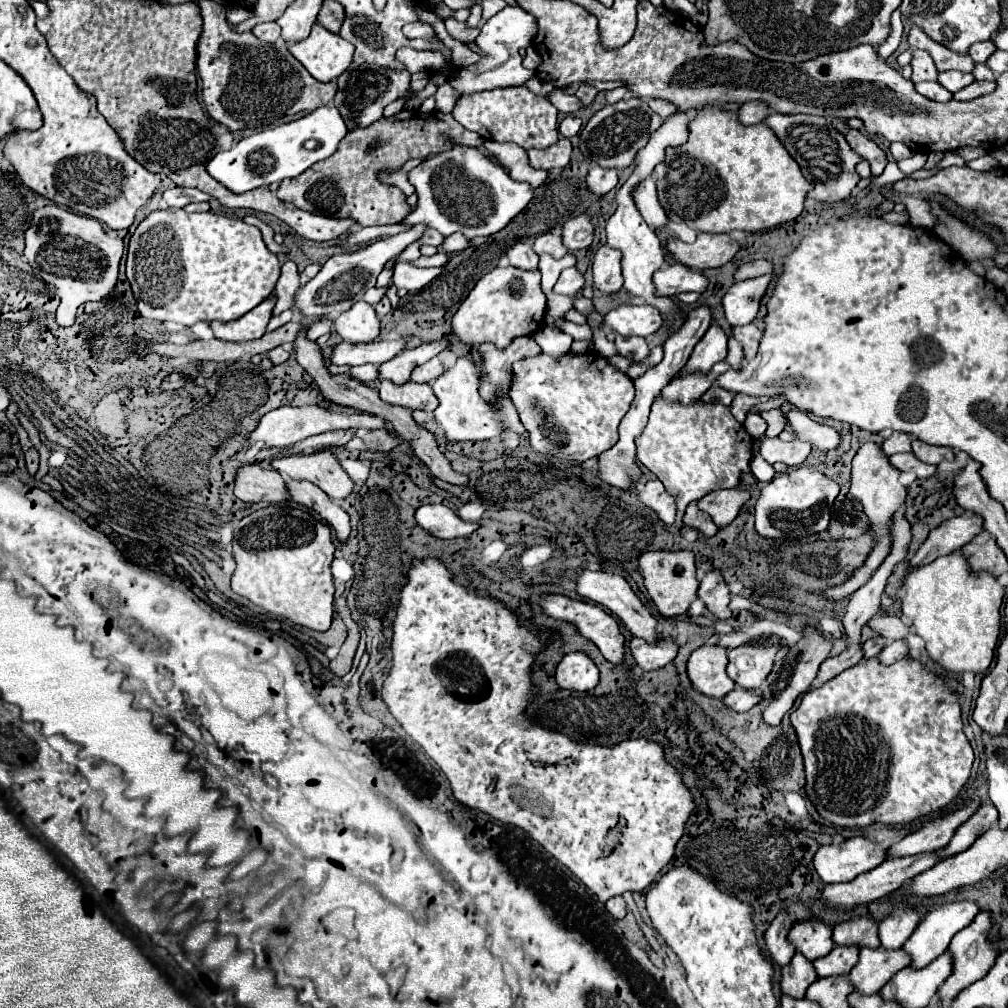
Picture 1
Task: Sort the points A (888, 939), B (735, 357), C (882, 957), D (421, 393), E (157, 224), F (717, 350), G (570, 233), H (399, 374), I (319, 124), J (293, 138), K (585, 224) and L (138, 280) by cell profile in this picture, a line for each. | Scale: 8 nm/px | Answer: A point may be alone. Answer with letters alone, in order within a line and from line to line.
A
B
C
D
E L
F
G K
H
I J

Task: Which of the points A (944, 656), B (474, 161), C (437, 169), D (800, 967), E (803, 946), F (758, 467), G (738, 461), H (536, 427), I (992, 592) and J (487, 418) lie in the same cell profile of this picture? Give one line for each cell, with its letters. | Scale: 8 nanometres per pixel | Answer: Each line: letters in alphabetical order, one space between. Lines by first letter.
A I
B C
D
E
F
G
H
J

